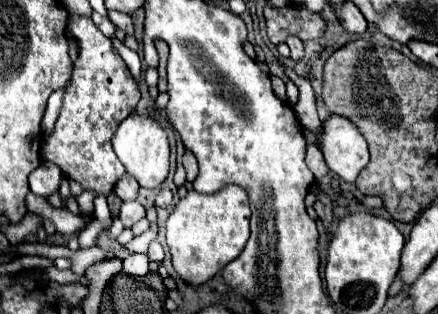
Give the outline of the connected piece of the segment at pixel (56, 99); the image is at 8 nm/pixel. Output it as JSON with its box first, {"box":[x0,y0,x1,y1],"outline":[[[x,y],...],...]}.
{"box":[41,88,65,134],"outline":[[[59,88],[59,90],[55,90],[55,92],[49,96],[47,112],[45,112],[45,116],[43,116],[43,122],[41,122],[41,126],[43,126],[43,132],[45,132],[45,134],[51,134],[51,132],[53,132],[53,124],[55,124],[55,120],[57,120],[59,108],[61,108],[63,92],[65,92],[65,88]]]}

